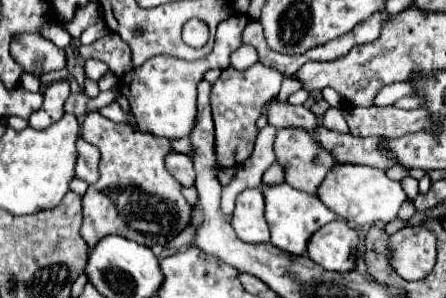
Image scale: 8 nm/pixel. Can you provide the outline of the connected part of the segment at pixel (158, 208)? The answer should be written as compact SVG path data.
M90 113L84 117L82 139L100 149L100 179L88 187L84 201L82 201L84 217L82 217L80 233L90 249L106 235L122 235L122 237L132 239L150 249L164 247L176 233L180 233L182 229L188 227L190 205L182 197L182 185L172 175L168 175L168 171L164 167L164 157L166 157L166 153L170 153L168 139L154 137L154 135L142 133L142 131L134 131L130 125L108 121L100 113Z

